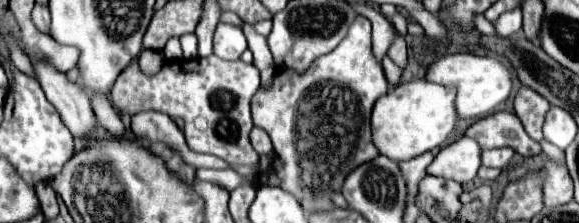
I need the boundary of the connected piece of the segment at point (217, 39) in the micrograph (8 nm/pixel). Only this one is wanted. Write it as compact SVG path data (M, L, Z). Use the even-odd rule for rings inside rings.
M219 24L213 36L213 54L223 60L239 60L239 56L247 50L247 40L241 28L231 24Z

